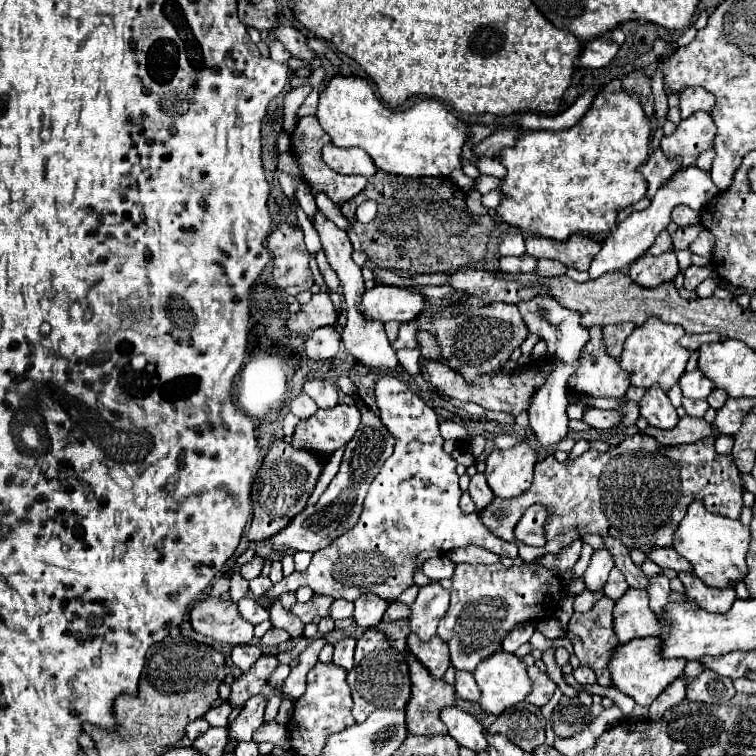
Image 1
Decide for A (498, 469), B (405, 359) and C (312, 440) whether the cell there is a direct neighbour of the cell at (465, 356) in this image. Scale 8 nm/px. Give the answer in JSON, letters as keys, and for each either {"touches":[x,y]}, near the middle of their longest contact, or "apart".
{"A":"apart","B":{"touches":[406,347]},"C":"apart"}

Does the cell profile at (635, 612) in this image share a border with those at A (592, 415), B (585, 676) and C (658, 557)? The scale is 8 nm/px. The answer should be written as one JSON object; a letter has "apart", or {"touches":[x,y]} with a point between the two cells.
{"A":"apart","B":"apart","C":"apart"}

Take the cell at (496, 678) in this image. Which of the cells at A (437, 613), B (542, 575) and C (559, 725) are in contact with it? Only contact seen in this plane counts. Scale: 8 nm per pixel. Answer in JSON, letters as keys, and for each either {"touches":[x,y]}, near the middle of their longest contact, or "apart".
{"A":"apart","B":{"touches":[485,659]},"C":"apart"}

